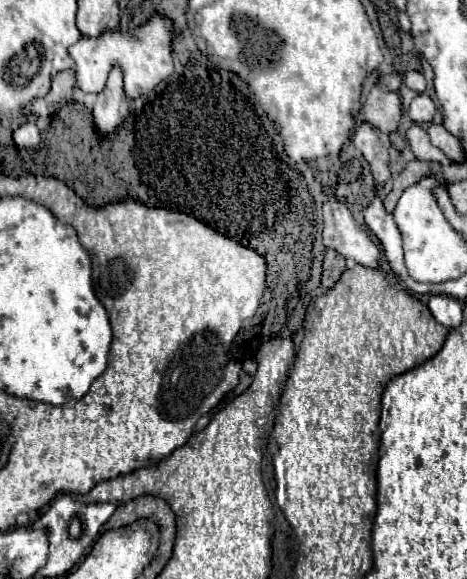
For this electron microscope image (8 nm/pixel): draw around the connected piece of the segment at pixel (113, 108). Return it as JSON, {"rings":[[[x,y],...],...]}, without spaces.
{"rings":[[[118,66],[112,68],[106,88],[100,94],[85,93],[75,88],[73,100],[85,105],[91,112],[96,128],[104,134],[110,134],[116,130],[116,126],[123,122],[126,115],[120,115],[120,104],[124,100],[124,82],[122,82],[122,70]]]}

